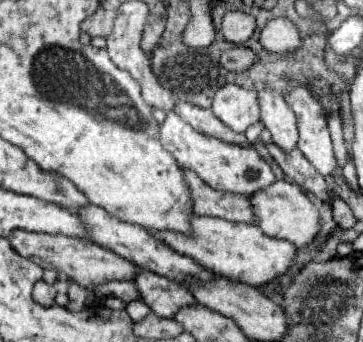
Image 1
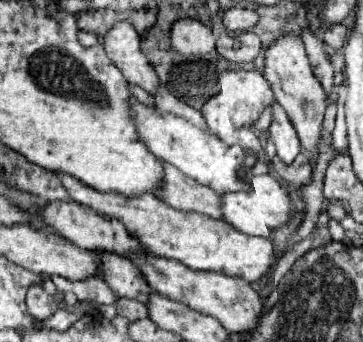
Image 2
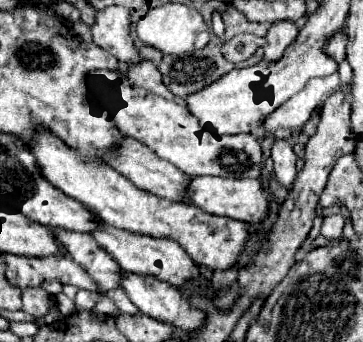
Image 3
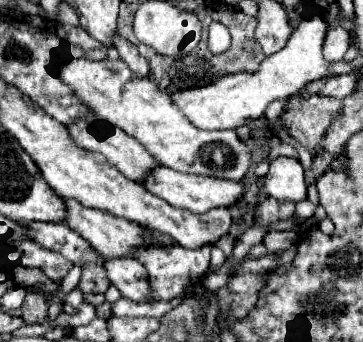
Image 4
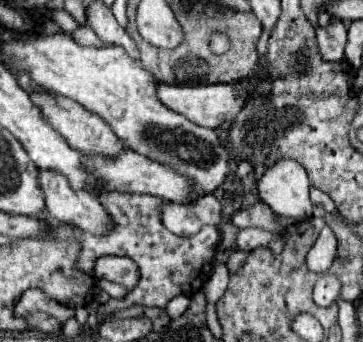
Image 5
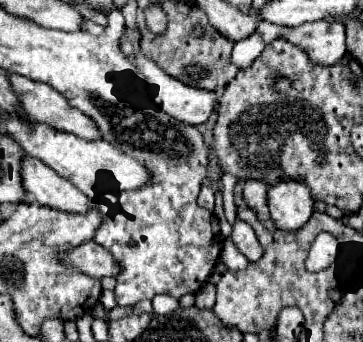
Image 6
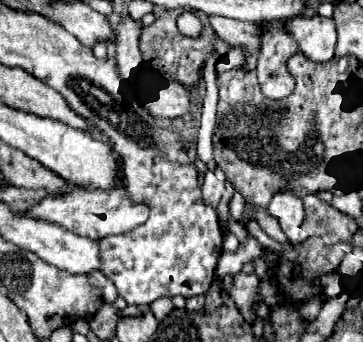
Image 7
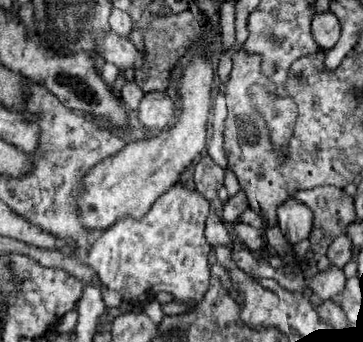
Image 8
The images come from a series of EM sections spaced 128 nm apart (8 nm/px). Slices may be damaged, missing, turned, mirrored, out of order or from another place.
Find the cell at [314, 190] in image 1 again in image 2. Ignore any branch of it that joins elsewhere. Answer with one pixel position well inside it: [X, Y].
[296, 175]

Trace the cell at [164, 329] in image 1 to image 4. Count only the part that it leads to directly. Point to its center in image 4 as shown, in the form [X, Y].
[130, 332]

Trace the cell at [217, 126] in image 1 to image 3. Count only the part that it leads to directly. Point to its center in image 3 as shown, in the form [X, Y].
[144, 75]

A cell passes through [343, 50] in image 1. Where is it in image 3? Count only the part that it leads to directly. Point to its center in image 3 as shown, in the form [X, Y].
[337, 47]

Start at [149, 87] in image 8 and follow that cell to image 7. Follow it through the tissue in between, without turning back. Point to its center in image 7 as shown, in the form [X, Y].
[163, 48]

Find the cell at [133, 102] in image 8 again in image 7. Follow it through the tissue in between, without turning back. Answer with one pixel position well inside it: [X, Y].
[127, 33]

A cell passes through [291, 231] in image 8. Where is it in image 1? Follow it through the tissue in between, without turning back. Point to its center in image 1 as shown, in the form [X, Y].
[278, 117]

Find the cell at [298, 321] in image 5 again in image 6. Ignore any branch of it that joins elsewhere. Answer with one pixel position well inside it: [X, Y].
[291, 321]

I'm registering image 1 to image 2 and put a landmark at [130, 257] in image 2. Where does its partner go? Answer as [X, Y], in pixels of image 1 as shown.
[128, 251]

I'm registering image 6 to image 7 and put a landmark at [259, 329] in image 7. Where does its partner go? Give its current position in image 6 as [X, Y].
[253, 325]

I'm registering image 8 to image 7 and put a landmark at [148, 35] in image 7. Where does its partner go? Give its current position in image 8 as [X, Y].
[155, 45]

